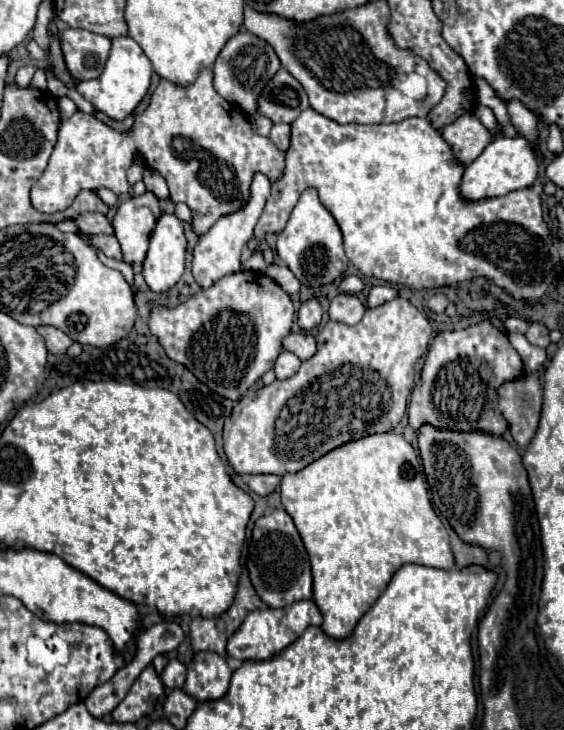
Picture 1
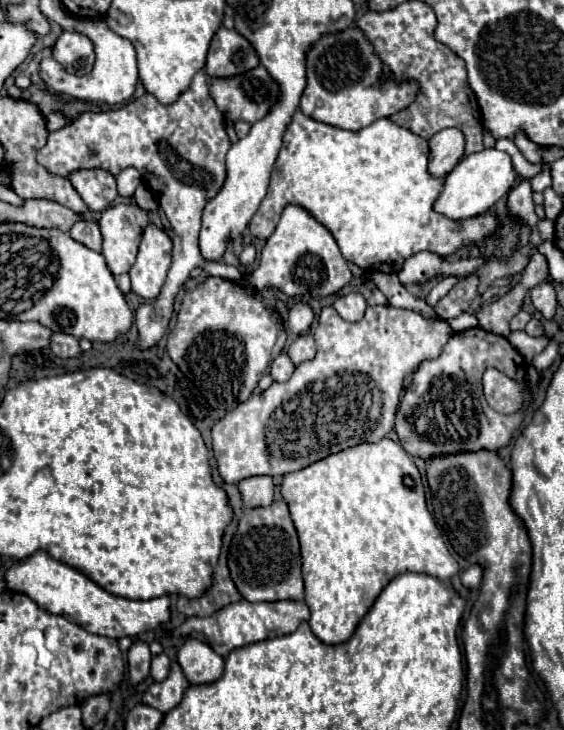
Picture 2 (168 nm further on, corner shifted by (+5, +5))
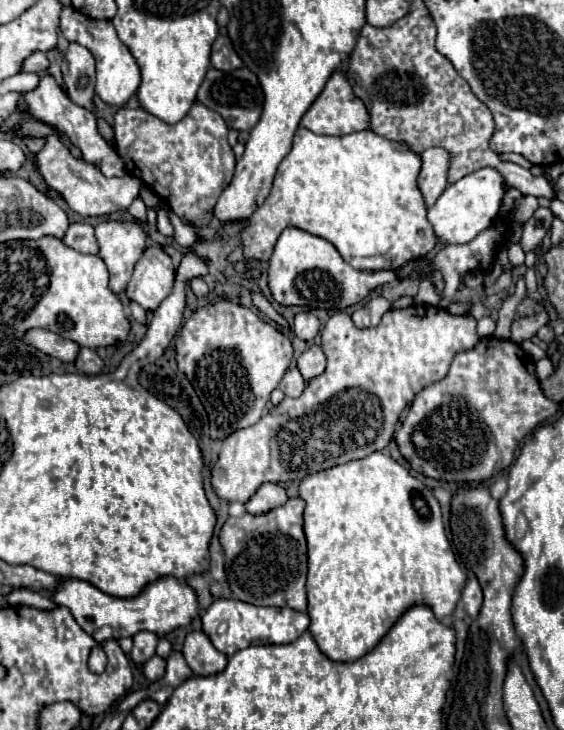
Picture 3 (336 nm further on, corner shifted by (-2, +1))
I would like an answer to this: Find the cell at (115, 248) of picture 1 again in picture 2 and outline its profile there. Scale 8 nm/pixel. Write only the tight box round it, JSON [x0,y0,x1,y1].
[69,221,101,251]

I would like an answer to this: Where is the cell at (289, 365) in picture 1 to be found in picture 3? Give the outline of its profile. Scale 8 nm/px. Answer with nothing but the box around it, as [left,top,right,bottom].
[280,369,304,397]

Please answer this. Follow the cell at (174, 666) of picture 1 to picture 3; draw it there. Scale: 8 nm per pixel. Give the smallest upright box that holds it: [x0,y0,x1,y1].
[144,655,166,681]

